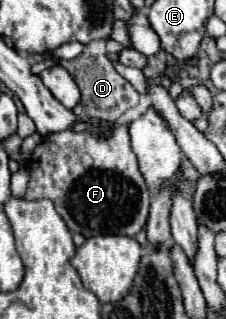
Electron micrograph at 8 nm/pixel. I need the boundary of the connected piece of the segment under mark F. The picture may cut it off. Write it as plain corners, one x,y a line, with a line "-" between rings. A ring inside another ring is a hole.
118,126
108,140
94,138
90,132
76,134
72,130
50,134
32,152
28,170
30,170
30,182
28,182
26,198
52,200
56,212
62,216
62,220
68,224
72,232
80,232
86,238
100,236
100,234
136,236
146,224
148,210
150,210
150,192
144,182
144,176
138,170
138,160
130,148
130,136
126,126

